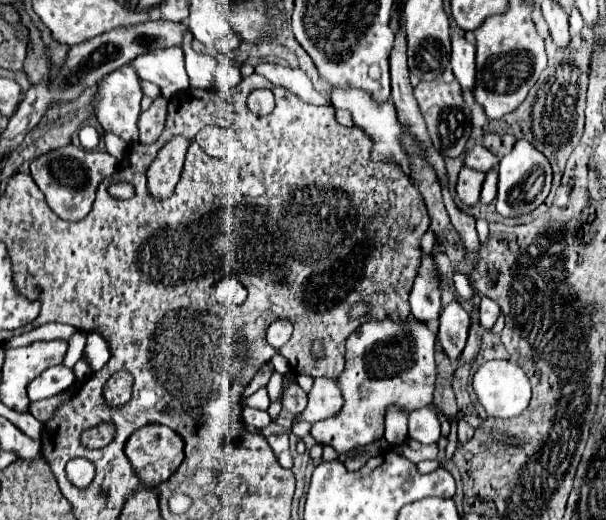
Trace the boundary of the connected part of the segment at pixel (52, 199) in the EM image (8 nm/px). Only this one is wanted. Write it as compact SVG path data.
M62 146L48 154L38 156L30 164L30 174L38 188L44 192L48 206L62 218L62 220L82 220L94 202L98 184L114 174L116 158L108 152L90 152L80 146Z

